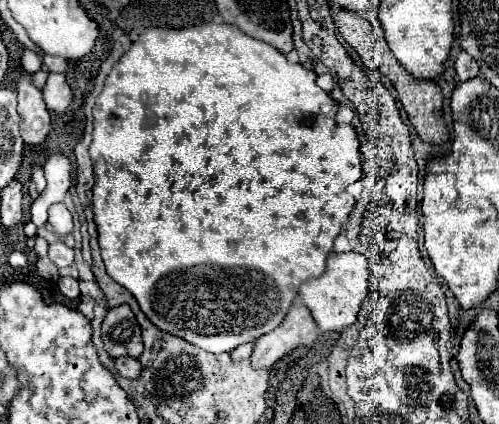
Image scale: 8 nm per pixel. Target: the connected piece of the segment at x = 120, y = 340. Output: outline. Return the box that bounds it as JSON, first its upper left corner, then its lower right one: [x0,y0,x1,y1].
[102,304,144,358]

